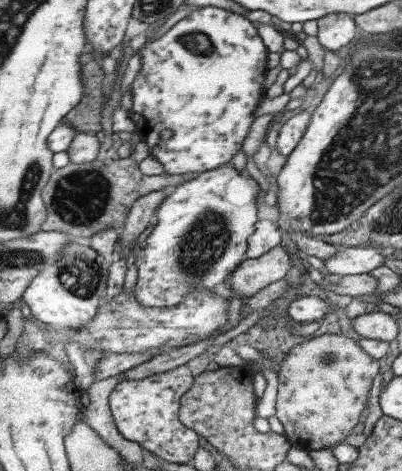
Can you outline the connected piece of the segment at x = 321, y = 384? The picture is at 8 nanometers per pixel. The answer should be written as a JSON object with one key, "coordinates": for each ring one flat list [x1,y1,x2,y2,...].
{"coordinates":[[322,334,291,346,280,363,277,374,277,395,274,416,282,424,282,439,296,449,318,450,340,443,358,424,368,399,368,392,376,373,377,360,369,357,351,338,342,334]]}

